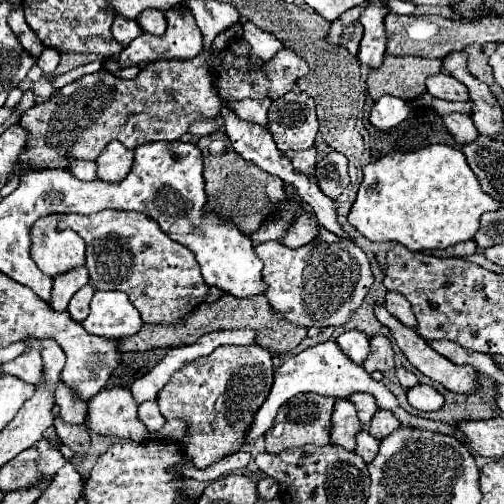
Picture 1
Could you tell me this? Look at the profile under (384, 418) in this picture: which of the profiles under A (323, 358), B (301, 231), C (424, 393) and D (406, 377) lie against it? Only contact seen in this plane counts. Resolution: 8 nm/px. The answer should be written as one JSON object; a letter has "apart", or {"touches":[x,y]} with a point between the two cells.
{"A":{"touches":[393,413]},"B":"apart","C":"apart","D":"apart"}

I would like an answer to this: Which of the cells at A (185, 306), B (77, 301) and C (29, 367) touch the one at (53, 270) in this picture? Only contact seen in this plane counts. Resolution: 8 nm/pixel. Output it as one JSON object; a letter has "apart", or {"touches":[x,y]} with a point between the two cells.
{"A":{"touches":[78,234]},"B":"apart","C":"apart"}

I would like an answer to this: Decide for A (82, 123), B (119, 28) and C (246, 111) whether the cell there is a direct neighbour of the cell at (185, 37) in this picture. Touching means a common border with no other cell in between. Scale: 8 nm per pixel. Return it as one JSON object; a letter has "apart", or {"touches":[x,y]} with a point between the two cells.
{"A":{"touches":[176,59]},"B":{"touches":[134,39]},"C":"apart"}

